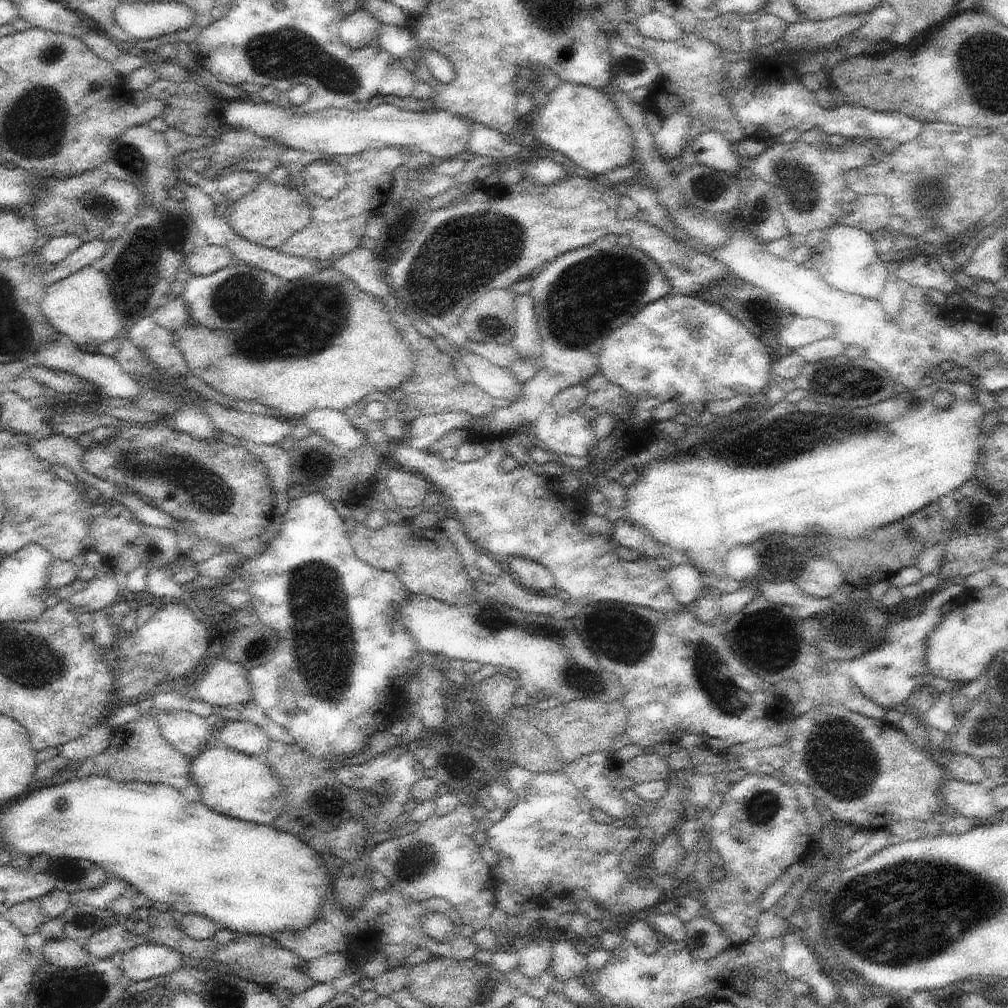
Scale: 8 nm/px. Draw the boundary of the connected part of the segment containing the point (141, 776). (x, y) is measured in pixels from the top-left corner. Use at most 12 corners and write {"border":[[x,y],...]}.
{"border":[[146,714],[113,728],[93,774],[116,782],[192,782],[192,761]]}

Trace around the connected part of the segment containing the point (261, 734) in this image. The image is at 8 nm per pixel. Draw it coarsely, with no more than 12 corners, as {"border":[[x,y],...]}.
{"border":[[242,718],[225,720],[220,745],[265,757],[264,727]]}

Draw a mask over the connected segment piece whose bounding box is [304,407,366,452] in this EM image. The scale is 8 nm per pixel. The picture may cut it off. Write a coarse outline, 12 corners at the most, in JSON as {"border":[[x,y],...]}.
{"border":[[326,407],[306,412],[308,428],[346,452],[366,436],[343,412]]}

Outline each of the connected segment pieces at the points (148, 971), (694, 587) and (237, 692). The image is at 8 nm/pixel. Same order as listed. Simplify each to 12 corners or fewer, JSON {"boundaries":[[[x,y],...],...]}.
{"boundaries":[[[144,943],[123,951],[132,982],[186,968],[178,950]],[[688,561],[672,565],[667,581],[684,608],[693,607],[707,586],[702,572]],[[221,657],[193,681],[213,707],[242,707],[252,699],[248,672]]]}

